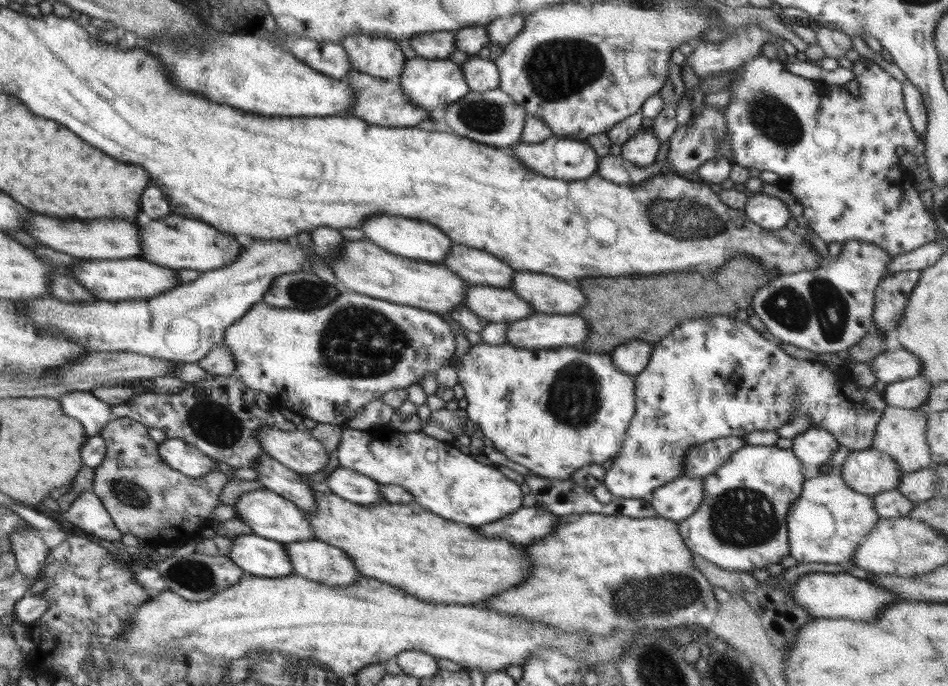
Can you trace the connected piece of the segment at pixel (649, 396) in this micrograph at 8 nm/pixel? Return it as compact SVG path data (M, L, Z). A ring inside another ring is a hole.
M708 315L677 325L653 343L646 368L634 380L636 413L603 480L614 497L647 497L656 488L682 476L684 457L692 445L722 437L743 437L754 430L776 431L801 414L809 416L811 425L831 432L850 451L870 449L878 421L887 408L882 393L876 392L875 387L864 391L853 379L844 382L838 371L831 371L818 361L796 359L748 323L727 315Z

